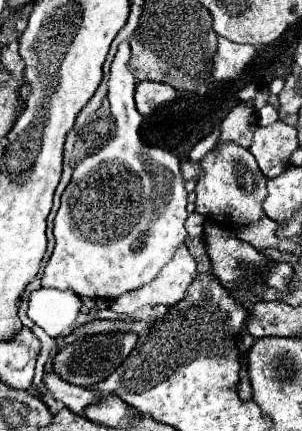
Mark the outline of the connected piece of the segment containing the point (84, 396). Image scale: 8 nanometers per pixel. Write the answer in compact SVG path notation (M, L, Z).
M50 374L44 378L46 388L54 394L56 400L62 400L66 404L66 408L70 408L76 414L84 414L84 410L94 404L104 400L102 392L92 392L90 388L82 388L82 386L74 386L64 382L62 378L58 378L56 374Z

